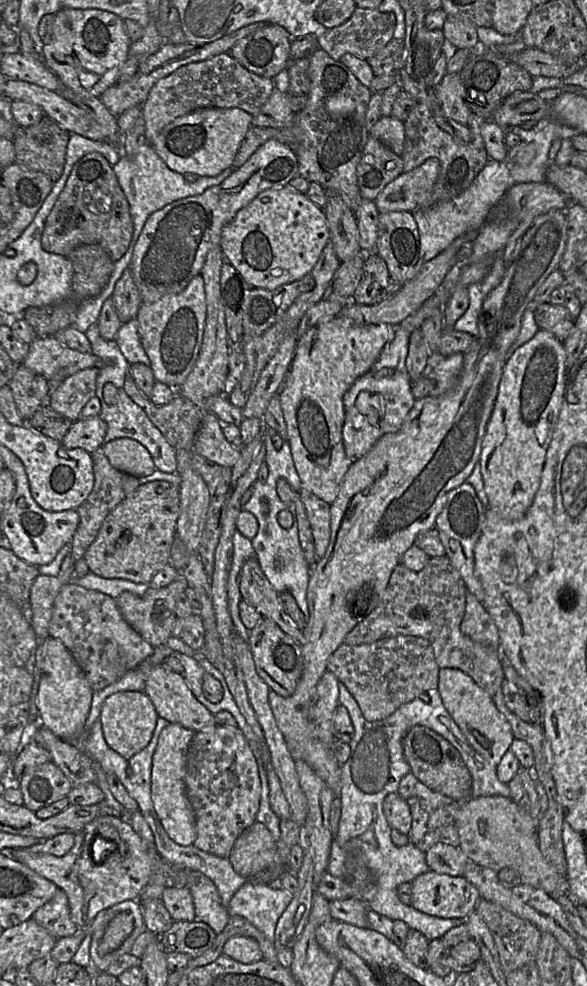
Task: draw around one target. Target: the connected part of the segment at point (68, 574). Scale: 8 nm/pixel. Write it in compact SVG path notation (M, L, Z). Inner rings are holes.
M69 553L64 558L57 576L38 575L30 588L28 618L40 641L49 637L55 598L62 586L74 579L74 566L75 562Z

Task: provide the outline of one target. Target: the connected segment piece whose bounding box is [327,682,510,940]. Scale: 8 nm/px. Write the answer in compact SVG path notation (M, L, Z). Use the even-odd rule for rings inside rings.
M339 683L339 704L344 706L354 727L347 761L341 766L340 787L337 793L341 801L339 829L333 837L327 873L332 876L348 878L352 863L364 864L373 875L373 884L364 890L361 898L374 912L391 920L402 920L410 929L421 932L428 940L441 938L451 928L464 924L466 918L440 918L423 913L411 904L403 904L397 894L398 886L411 883L416 877L430 870L425 852L411 842L396 846L391 840L391 827L383 812L383 800L392 792L397 792L400 780L410 772L409 764L403 754L403 738L414 726L427 727L454 746L467 766L471 778L471 795L503 796L510 798L507 784L497 777L497 768L480 756L444 707L437 688L428 690L418 698L401 705L385 719L367 721L360 707L347 687Z

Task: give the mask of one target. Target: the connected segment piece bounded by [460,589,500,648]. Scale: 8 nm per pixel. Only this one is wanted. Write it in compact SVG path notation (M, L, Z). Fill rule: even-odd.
M466 589L466 608L460 625L461 632L472 640L499 648L498 629L482 602Z

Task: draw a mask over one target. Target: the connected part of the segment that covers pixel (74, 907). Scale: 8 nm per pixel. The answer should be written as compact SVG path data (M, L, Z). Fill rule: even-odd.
M100 816L87 823L75 833L74 845L64 856L36 854L27 849L12 850L8 854L65 892L70 918L79 928L88 927L96 915L104 909L127 900L138 900L152 873L157 868L163 868L170 876L171 867L162 861L157 851L150 849L144 843L125 818L115 816ZM106 825L117 829L126 847L115 842L106 853L101 852L99 846L95 846L98 840L107 840L98 833L98 829Z

